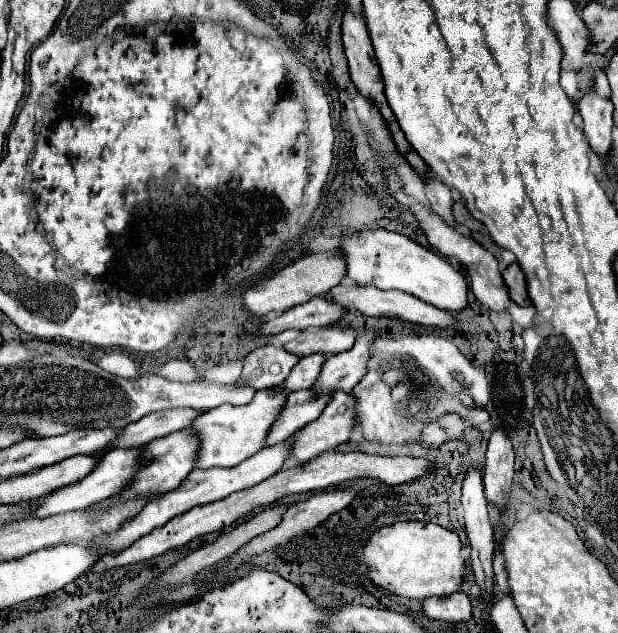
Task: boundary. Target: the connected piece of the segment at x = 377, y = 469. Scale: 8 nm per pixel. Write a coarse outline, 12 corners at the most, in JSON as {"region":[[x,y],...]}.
{"region":[[322,453],[200,505],[150,531],[90,573],[140,563],[222,531],[292,493],[372,477],[424,477],[424,457]]}

